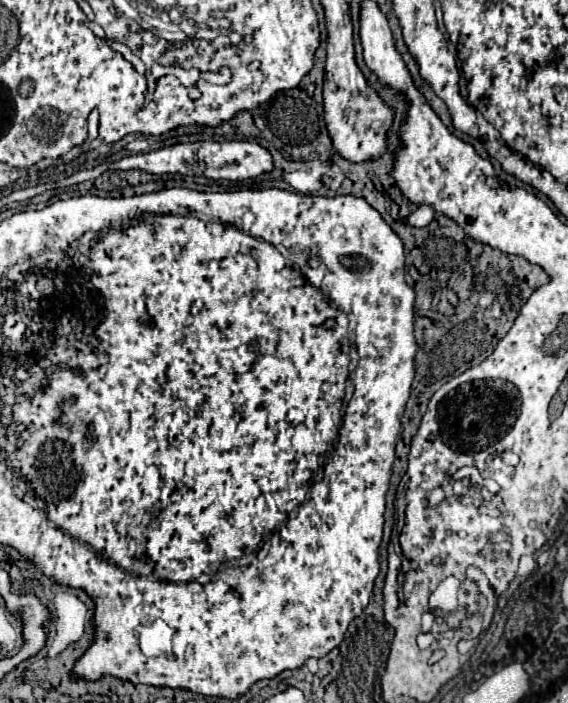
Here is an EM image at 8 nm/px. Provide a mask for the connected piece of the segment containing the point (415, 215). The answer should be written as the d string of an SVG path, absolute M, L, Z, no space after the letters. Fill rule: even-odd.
M418 205L418 209L412 211L406 221L408 221L408 225L412 225L412 227L426 227L426 225L432 223L434 215L436 215L436 211L434 211L430 205Z

